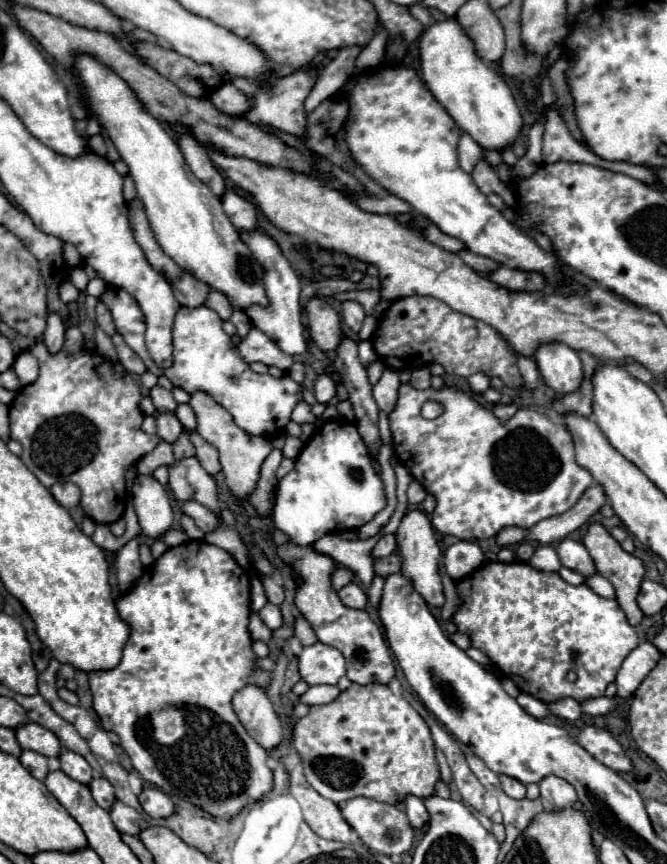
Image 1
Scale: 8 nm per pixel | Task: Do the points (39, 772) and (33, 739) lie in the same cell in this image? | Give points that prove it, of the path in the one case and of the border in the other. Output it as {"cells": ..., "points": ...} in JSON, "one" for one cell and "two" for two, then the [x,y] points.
{"cells":"two","points":[[23,750],[33,750],[34,752],[38,752],[38,754],[43,754],[44,756],[47,756],[49,758]]}

